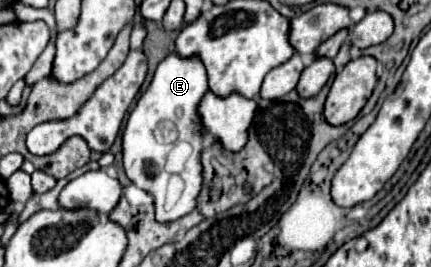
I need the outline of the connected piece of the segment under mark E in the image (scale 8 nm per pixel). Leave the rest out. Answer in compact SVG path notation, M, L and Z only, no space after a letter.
M169 54L159 62L151 84L139 96L131 110L123 136L123 168L127 178L141 190L153 196L157 222L173 222L197 206L197 196L203 184L203 126L199 116L199 102L209 92L205 66L197 58L177 58Z

